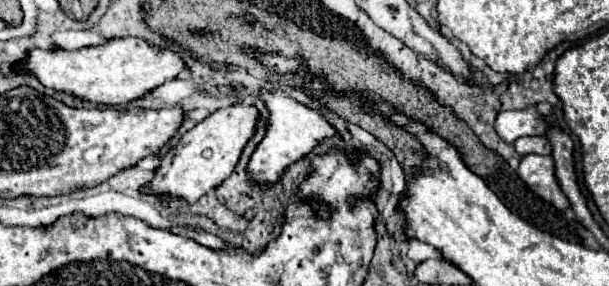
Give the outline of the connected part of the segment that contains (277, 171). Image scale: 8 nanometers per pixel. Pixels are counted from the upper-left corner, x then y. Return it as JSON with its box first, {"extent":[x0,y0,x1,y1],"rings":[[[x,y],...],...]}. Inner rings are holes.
{"extent":[248,89,336,185],"rings":[[[262,89],[262,99],[266,101],[266,107],[270,111],[268,131],[266,131],[266,137],[262,139],[262,143],[256,147],[256,151],[250,159],[248,171],[250,171],[252,179],[256,179],[260,185],[268,185],[268,183],[278,181],[278,177],[290,163],[308,155],[316,147],[318,141],[322,141],[324,137],[332,137],[336,133],[336,129],[328,123],[328,119],[318,109],[310,109],[310,107],[294,101],[280,89],[274,93],[268,89]]]}

